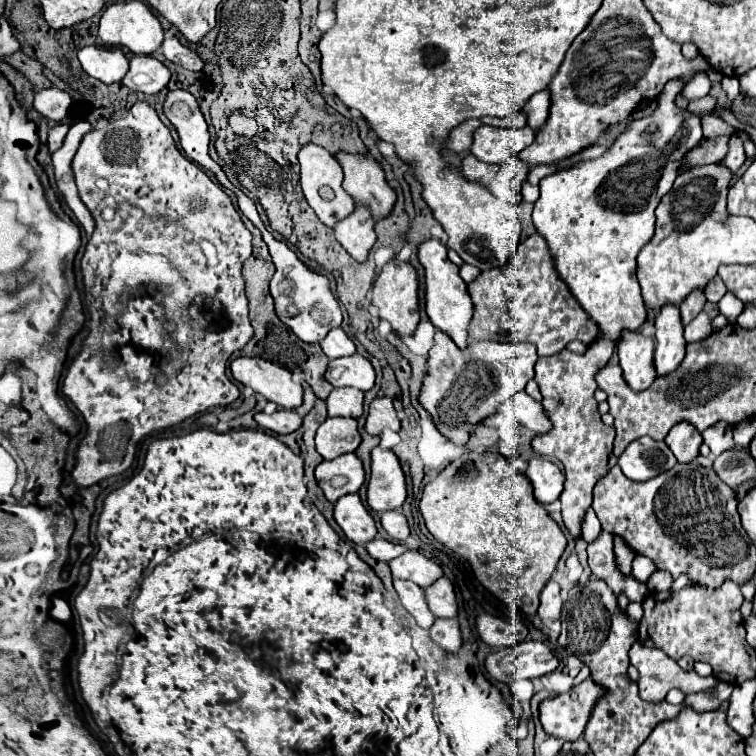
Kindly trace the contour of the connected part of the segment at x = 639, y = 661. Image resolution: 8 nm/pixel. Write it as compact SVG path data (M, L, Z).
M634 643L632 649L630 649L630 663L640 671L638 689L640 689L640 697L644 701L662 701L670 689L680 689L684 695L690 695L690 693L698 693L698 691L704 691L704 689L710 689L710 687L718 685L716 677L712 677L712 675L710 677L700 677L696 671L680 669L678 663L674 659L670 659L658 647L646 647L646 645Z

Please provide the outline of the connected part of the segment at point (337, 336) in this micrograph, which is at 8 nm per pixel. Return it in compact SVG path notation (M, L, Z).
M332 329L322 341L320 341L322 351L330 357L346 357L346 355L354 355L356 353L356 343L346 335L344 329Z

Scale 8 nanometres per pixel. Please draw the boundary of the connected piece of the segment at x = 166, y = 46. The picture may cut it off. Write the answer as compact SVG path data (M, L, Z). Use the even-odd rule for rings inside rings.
M170 37L170 39L166 39L162 43L162 53L172 63L176 63L176 65L180 65L184 69L190 69L190 71L202 71L204 65L206 65L206 61L196 51L182 45L176 37Z

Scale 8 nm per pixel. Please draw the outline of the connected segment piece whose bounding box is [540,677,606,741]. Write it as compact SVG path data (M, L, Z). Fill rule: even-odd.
M588 677L568 693L544 699L540 703L540 723L544 731L564 741L576 741L582 737L590 711L594 703L602 699L602 693L606 693L604 687Z

